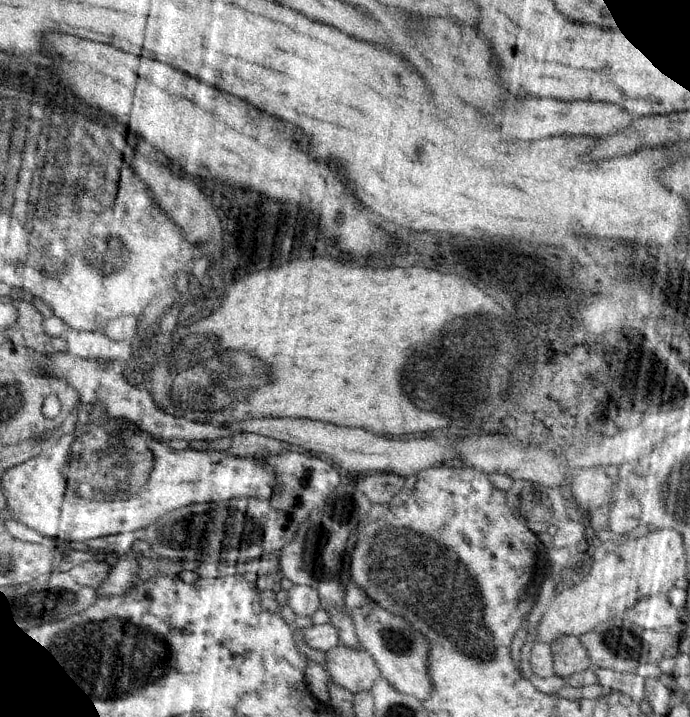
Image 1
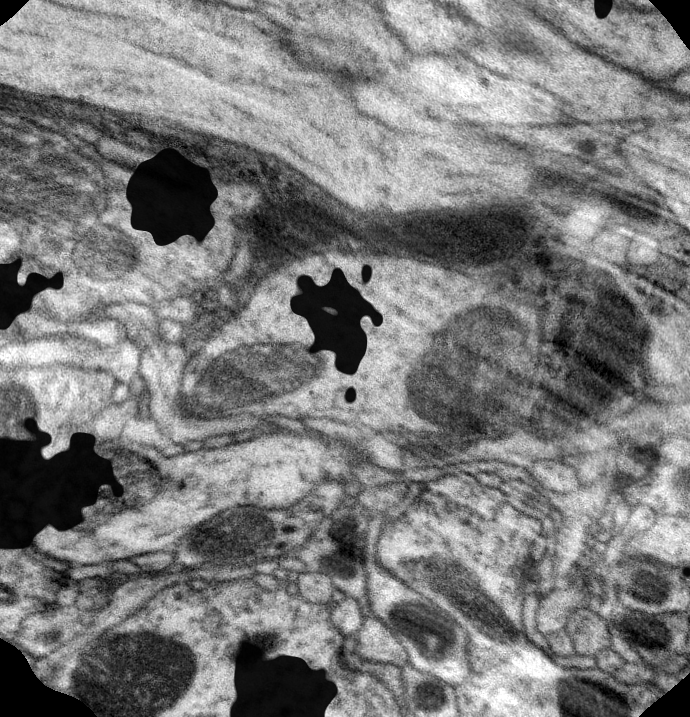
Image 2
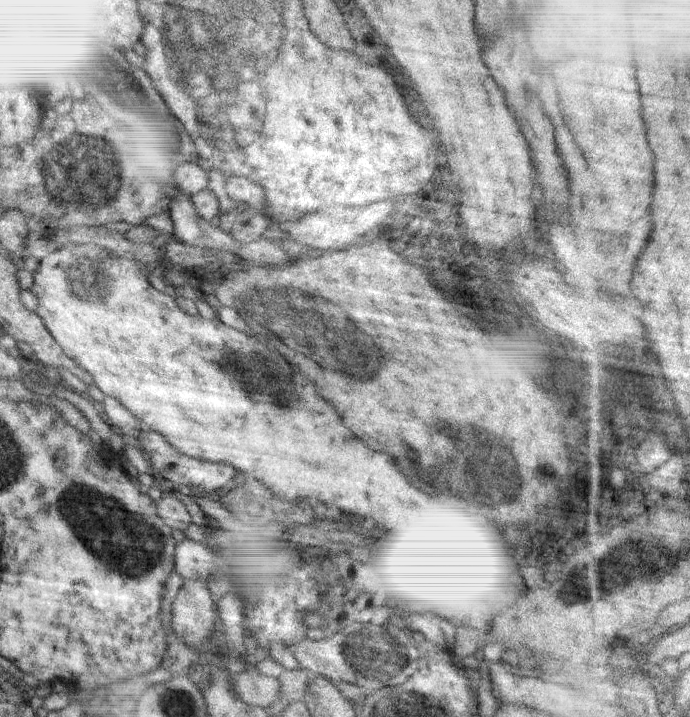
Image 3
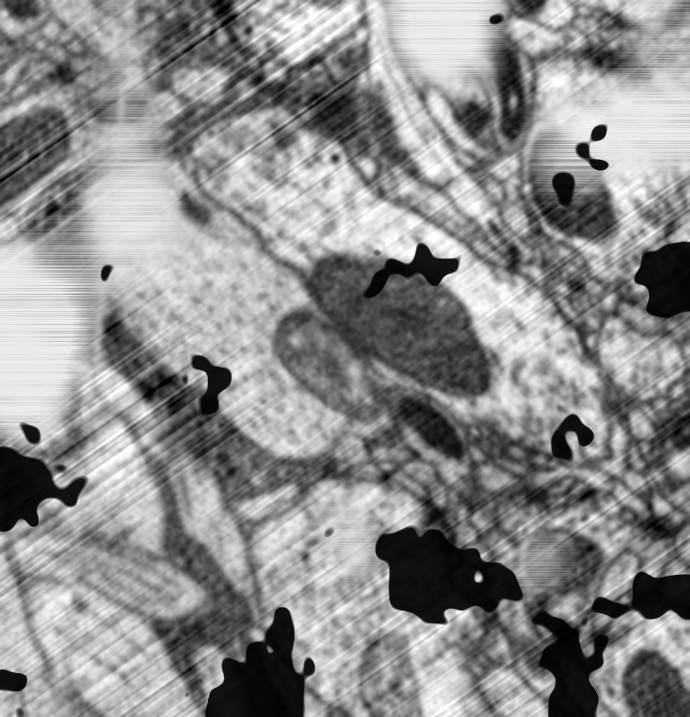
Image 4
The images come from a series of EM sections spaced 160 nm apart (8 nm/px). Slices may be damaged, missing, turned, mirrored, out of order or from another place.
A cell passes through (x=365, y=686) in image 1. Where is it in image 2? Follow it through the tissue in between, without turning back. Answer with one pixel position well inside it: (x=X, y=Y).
(x=378, y=644)

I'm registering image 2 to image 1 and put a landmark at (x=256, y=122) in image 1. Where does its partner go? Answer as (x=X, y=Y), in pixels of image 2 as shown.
(x=230, y=125)

